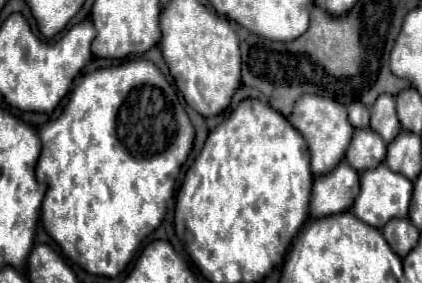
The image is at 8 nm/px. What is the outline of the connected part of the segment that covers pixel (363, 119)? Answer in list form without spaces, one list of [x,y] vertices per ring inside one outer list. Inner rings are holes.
[[[355,101],[347,107],[347,113],[349,113],[349,123],[353,127],[369,127],[369,111],[363,103]]]

